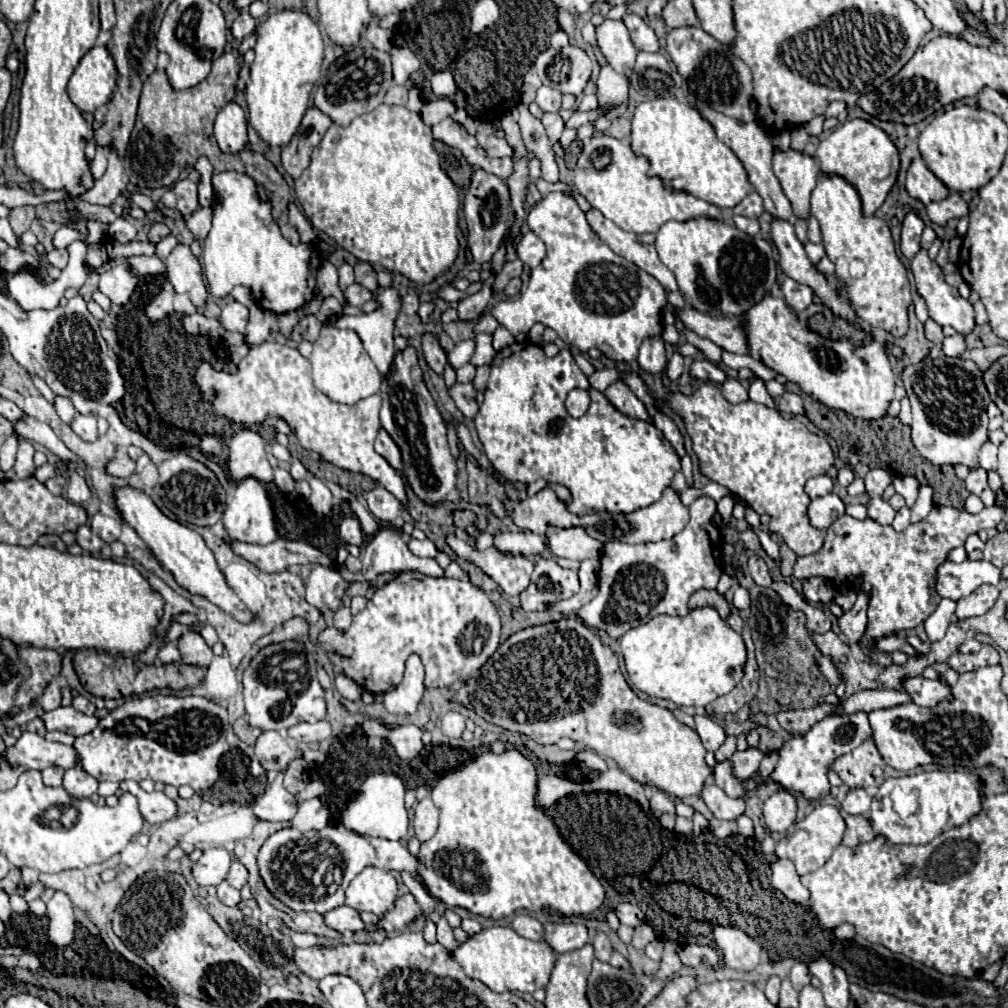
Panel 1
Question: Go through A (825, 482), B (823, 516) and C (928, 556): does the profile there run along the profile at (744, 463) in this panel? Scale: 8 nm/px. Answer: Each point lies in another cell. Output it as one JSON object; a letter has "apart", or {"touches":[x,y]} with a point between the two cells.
{"A":{"touches":[806,482]},"B":{"touches":[809,521]},"C":{"touches":[815,551]}}

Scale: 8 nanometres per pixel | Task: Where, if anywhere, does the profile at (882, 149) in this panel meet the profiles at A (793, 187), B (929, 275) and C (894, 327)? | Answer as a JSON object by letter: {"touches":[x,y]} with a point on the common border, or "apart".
{"A":{"touches":[818,164]},"B":"apart","C":{"touches":[854,189]}}

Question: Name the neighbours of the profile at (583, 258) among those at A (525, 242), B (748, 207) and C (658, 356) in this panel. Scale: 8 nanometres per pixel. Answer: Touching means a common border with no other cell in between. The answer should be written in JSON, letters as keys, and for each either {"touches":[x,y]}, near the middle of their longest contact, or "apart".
{"A":{"touches":[542,243]},"B":"apart","C":{"touches":[642,342]}}

